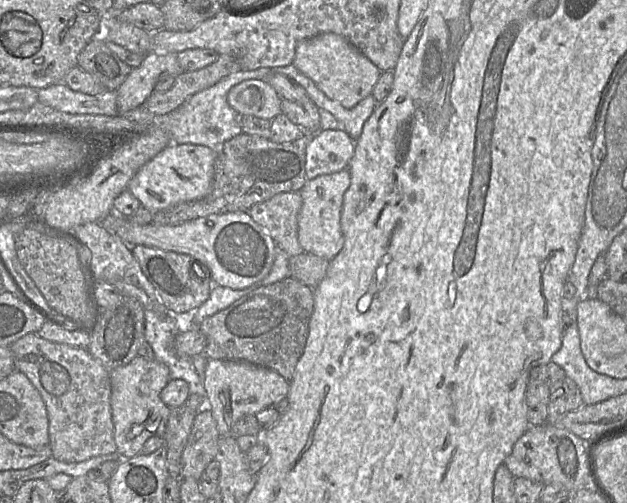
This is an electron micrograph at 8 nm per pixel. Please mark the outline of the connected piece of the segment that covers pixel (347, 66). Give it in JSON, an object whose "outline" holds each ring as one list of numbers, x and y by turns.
{"outline":[[323,33,300,41,295,49,293,65,314,81,330,99,345,108,352,108,372,95,381,70,345,38,334,33]]}

